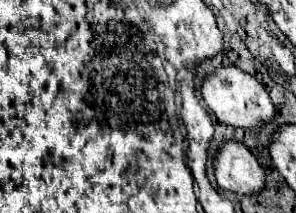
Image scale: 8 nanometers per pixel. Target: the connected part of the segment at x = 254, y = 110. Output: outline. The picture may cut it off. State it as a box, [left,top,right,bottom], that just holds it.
[200,65,276,129]

